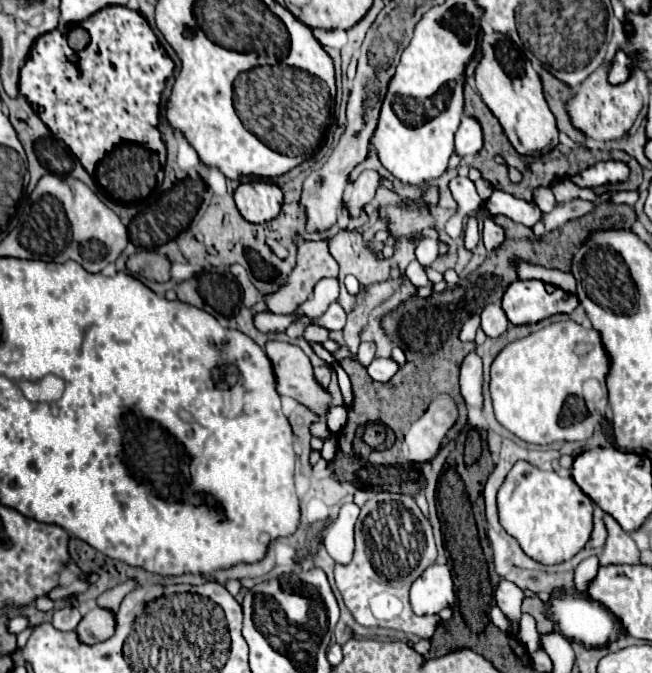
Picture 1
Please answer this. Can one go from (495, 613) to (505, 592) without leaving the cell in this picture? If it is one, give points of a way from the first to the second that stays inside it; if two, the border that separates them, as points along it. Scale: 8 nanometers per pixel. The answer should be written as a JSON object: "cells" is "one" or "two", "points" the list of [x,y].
{"cells":"two","points":[[494,603],[502,610],[502,613],[506,616],[507,622],[509,622],[511,627],[509,632]]}

